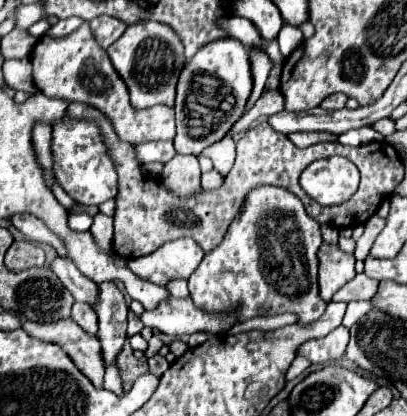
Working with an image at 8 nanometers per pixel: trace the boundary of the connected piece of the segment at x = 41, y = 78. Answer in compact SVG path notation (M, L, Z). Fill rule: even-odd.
M85 22L79 30L63 36L41 36L31 52L33 64L33 82L49 98L61 98L67 102L85 102L99 112L109 116L117 136L127 144L135 142L153 142L153 140L173 140L175 138L175 110L157 104L147 110L133 110L127 84L117 76L107 52L95 44L89 24Z

